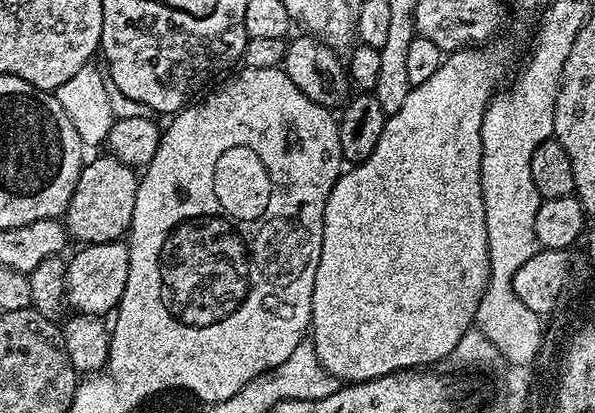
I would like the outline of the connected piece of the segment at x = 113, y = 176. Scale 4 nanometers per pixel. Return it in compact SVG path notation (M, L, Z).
M109 155L96 158L91 165L90 162L83 164L82 174L76 183L76 191L72 195L64 214L67 234L73 240L75 237L78 243L89 243L91 245L125 238L132 223L132 211L136 207L136 191L138 190L139 180L139 174L131 166L120 163L115 157Z

